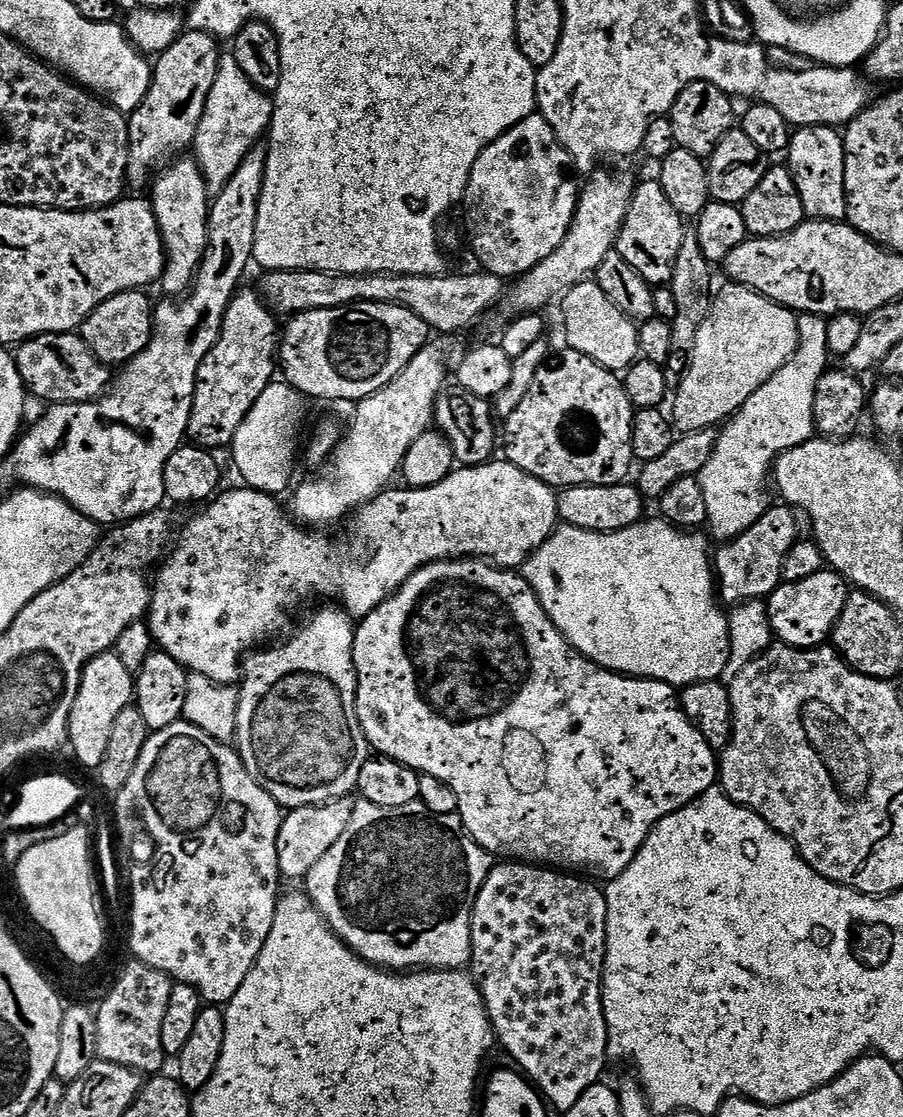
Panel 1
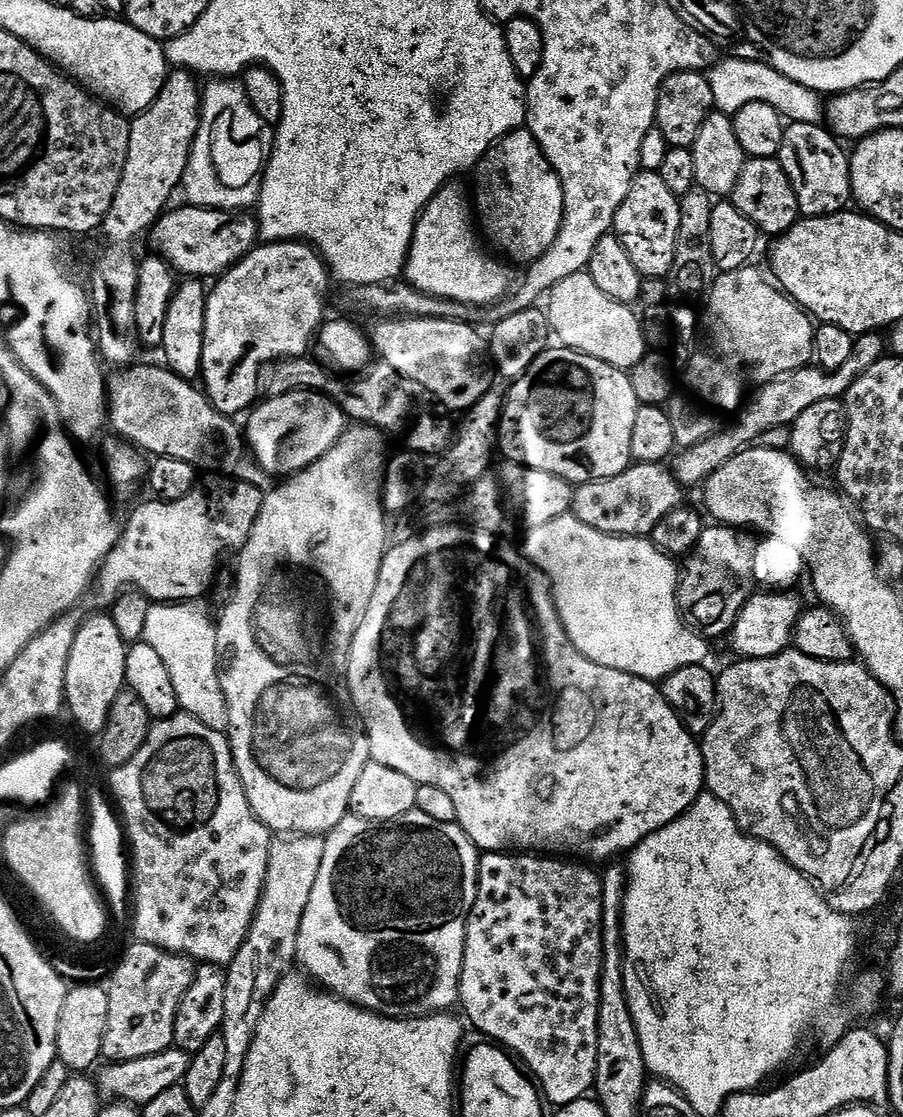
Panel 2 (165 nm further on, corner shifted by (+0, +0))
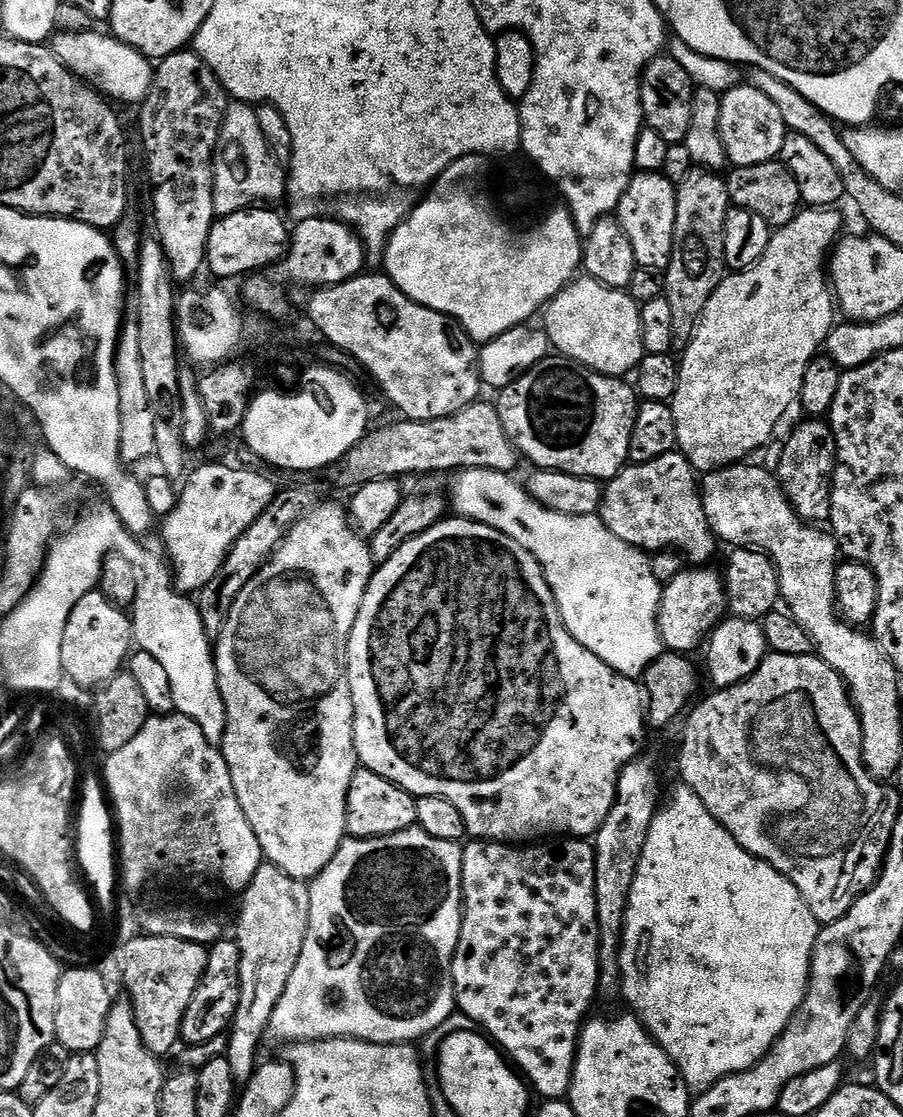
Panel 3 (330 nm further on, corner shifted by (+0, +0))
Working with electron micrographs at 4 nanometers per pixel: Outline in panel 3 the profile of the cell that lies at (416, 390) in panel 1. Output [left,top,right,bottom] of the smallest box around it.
[214,503,374,882]

